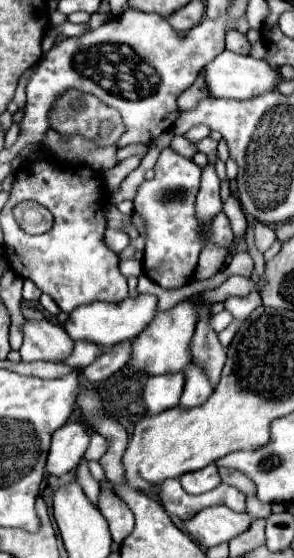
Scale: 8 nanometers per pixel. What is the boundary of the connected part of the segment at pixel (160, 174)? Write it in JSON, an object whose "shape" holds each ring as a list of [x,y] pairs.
{"shape":[[[167,146],[161,150],[157,158],[155,178],[143,182],[133,200],[135,212],[141,212],[147,220],[143,270],[153,282],[157,282],[165,290],[181,288],[191,280],[197,266],[197,256],[205,246],[205,240],[197,236],[197,216],[193,212],[199,182],[201,168],[193,160],[183,158]]]}

